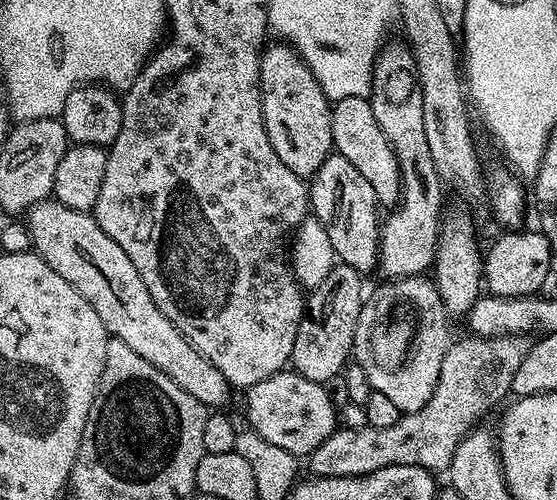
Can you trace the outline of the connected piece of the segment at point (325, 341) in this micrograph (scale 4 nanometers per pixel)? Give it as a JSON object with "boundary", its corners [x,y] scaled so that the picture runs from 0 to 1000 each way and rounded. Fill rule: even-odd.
{"boundary":[[[609,524],[583,552],[576,570],[560,574],[522,706],[521,730],[531,748],[548,752],[551,760],[587,768],[594,756],[603,758],[614,746],[632,706],[641,636],[655,602],[650,564],[648,548]]]}

